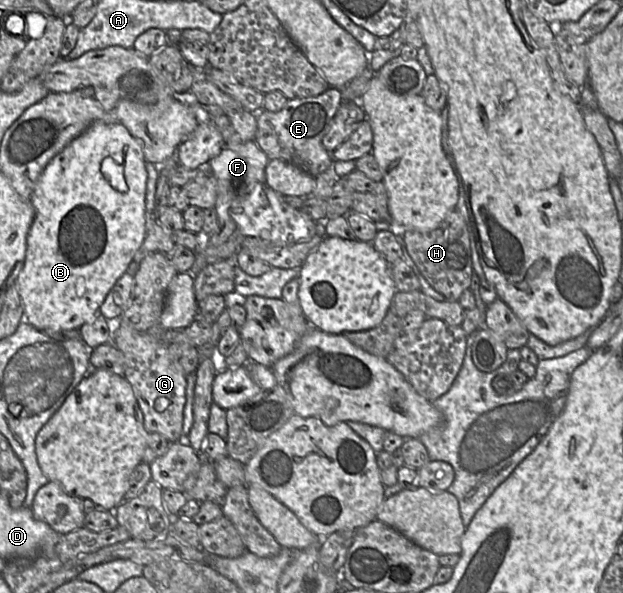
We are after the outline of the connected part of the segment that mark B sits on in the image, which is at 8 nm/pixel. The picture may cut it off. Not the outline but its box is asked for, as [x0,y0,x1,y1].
[16,121,148,331]

